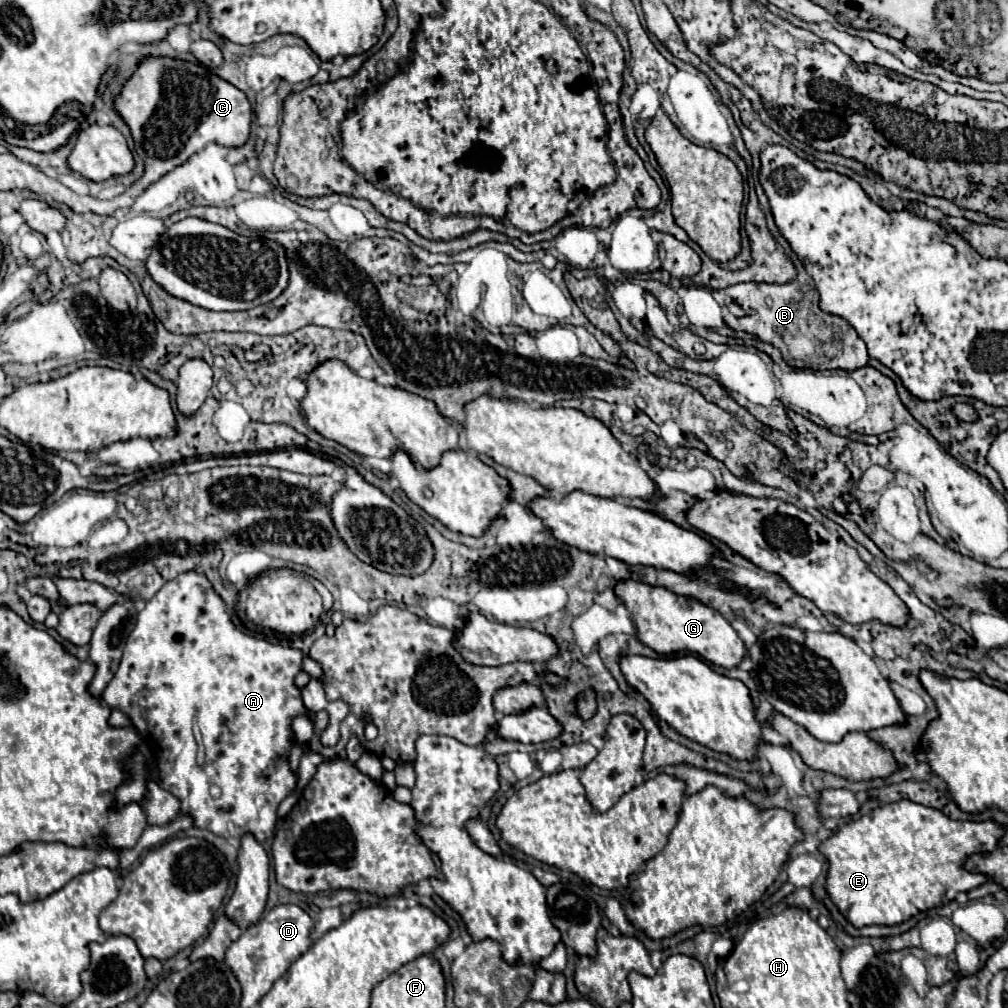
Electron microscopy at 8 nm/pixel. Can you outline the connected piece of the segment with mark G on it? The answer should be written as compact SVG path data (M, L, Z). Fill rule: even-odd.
M623 581L615 587L617 597L633 615L637 625L637 637L641 643L657 651L659 655L673 653L693 653L713 665L733 669L747 655L745 643L739 639L737 631L727 619L715 609L683 595L675 595L663 587L651 587L639 581Z

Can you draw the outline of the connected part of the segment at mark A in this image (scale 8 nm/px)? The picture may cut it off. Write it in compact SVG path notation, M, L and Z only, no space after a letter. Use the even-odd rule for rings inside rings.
M185 571L179 573L175 579L171 579L171 583L165 583L143 607L143 611L139 613L137 625L131 631L129 639L127 639L127 647L123 651L123 659L119 663L117 673L113 675L111 683L107 683L105 691L103 691L103 701L113 707L119 709L121 713L125 713L129 717L129 721L133 723L133 727L139 731L141 739L151 747L151 751L157 757L157 765L159 765L159 785L173 793L179 801L181 801L181 815L189 815L193 817L193 825L199 829L207 829L219 837L229 837L231 833L235 837L241 837L245 833L253 833L255 839L259 843L267 841L273 837L275 831L275 821L277 821L277 807L279 803L295 789L297 785L297 775L291 771L289 767L289 755L291 755L291 747L295 743L293 739L293 729L291 729L291 721L297 715L309 715L309 719L313 719L315 715L311 715L301 699L301 689L295 687L295 675L301 671L301 661L303 661L303 651L295 649L295 647L283 647L283 645L273 645L265 639L257 639L249 633L243 633L241 629L237 629L237 625L233 623L231 615L227 613L225 601L219 597L219 593L213 589L213 585L209 583L209 579L203 573L197 571ZM211 785L219 787L219 797L215 799L211 795Z

